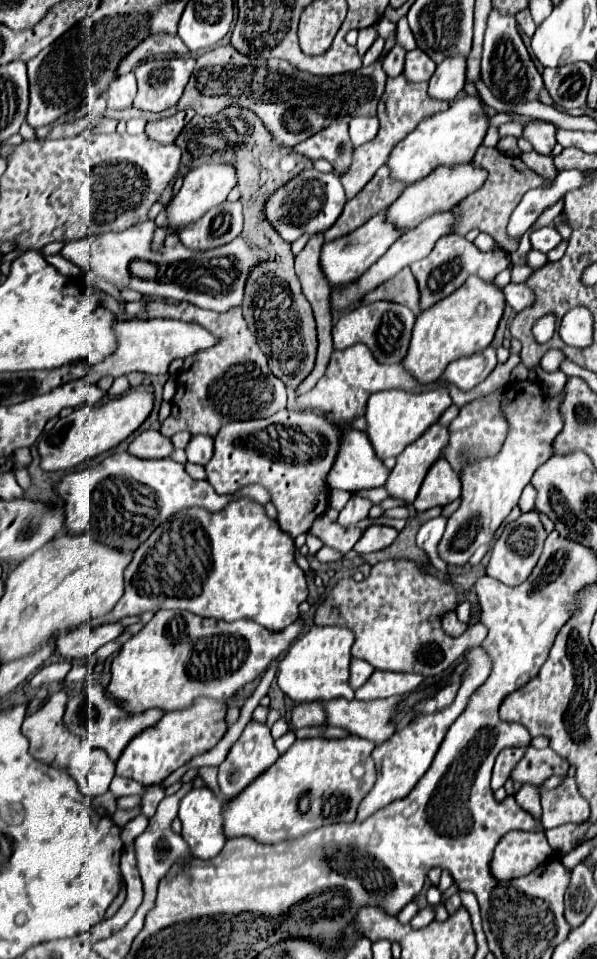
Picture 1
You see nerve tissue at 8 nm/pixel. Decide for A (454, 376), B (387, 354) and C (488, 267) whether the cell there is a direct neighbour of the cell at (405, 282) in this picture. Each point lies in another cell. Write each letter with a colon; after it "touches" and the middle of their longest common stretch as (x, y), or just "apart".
A: apart
B: touches (393, 302)
C: touches (417, 287)

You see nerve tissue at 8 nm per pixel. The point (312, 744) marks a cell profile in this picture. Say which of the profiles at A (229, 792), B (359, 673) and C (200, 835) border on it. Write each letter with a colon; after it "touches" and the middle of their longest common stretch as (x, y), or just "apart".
A: touches (253, 781)
B: apart
C: touches (223, 821)

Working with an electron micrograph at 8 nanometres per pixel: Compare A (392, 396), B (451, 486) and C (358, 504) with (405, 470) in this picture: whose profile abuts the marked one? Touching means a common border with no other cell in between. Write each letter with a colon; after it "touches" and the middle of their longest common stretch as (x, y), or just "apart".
A: touches (415, 439)
B: touches (424, 478)
C: apart

